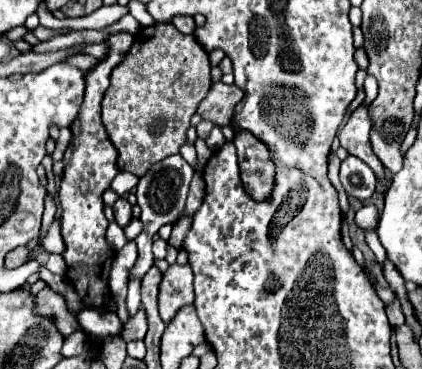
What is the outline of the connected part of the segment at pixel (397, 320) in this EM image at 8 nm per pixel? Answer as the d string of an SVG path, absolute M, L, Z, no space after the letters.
M395 300L395 304L386 306L386 314L389 322L391 322L391 326L394 328L405 323L405 315L403 314L401 306L397 306L397 300Z

